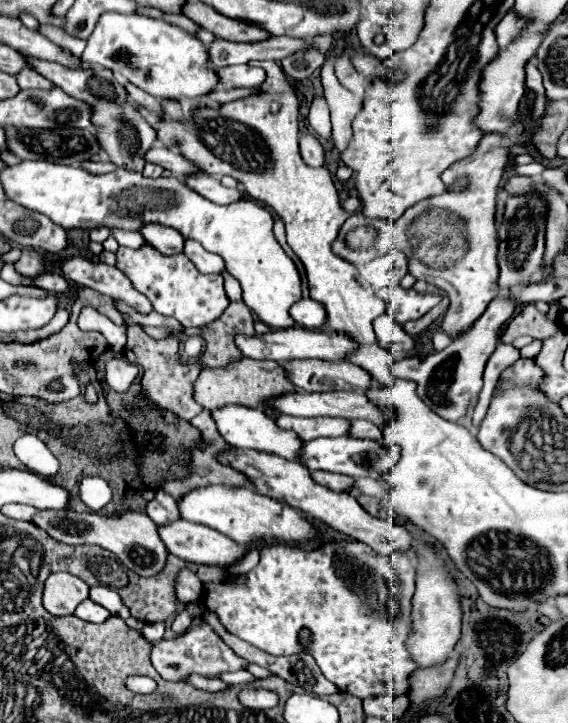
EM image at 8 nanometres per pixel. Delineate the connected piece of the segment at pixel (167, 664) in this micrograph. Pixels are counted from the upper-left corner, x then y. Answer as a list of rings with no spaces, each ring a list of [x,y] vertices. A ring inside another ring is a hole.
[[[198,623],[174,639],[162,639],[160,643],[156,643],[152,647],[150,661],[154,669],[168,681],[184,681],[190,673],[200,673],[204,677],[216,677],[224,671],[244,669],[248,665],[248,661],[238,657],[206,623]]]

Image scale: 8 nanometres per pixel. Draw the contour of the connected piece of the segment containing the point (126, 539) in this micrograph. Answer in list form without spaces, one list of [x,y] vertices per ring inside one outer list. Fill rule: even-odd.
[[[4,505],[2,513],[12,519],[20,521],[34,521],[40,529],[44,529],[52,539],[66,541],[70,545],[100,545],[102,549],[112,551],[116,557],[120,557],[120,563],[132,571],[136,571],[142,577],[156,575],[164,567],[164,559],[168,555],[164,543],[160,543],[160,537],[156,535],[156,523],[148,519],[146,513],[140,511],[126,511],[116,515],[100,515],[100,513],[76,513],[72,511],[72,517],[68,517],[68,509],[36,509],[30,505]]]

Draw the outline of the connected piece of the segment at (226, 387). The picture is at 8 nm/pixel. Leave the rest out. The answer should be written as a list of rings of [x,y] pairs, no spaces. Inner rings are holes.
[[[248,357],[234,359],[232,363],[216,369],[202,369],[198,379],[194,381],[194,399],[200,403],[204,409],[216,409],[220,405],[236,403],[236,405],[248,405],[248,407],[266,407],[264,403],[270,397],[282,395],[292,391],[292,383],[286,379],[284,369],[278,363],[268,363],[268,361],[256,361]]]

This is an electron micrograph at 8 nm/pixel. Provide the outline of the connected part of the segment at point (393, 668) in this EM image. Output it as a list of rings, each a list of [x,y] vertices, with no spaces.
[[[323,541],[311,550],[286,543],[266,543],[260,551],[260,563],[246,575],[246,581],[206,583],[200,601],[206,609],[218,615],[228,633],[270,655],[298,653],[298,631],[308,627],[314,635],[314,655],[322,673],[340,691],[348,691],[360,699],[366,699],[376,695],[406,693],[408,677],[418,669],[412,659],[408,659],[408,651],[404,651],[414,587],[416,571],[408,559],[404,559],[404,571],[396,571],[388,557],[374,553],[368,545],[358,541]]]

